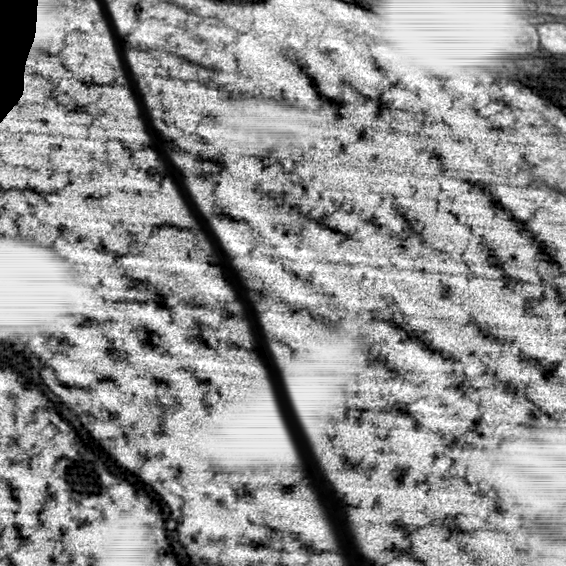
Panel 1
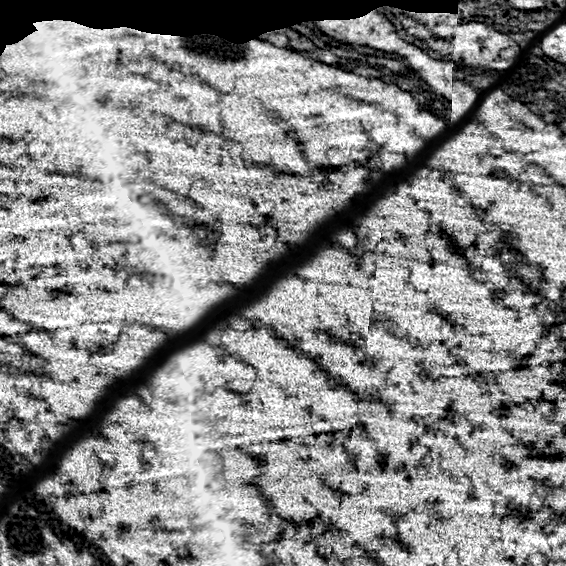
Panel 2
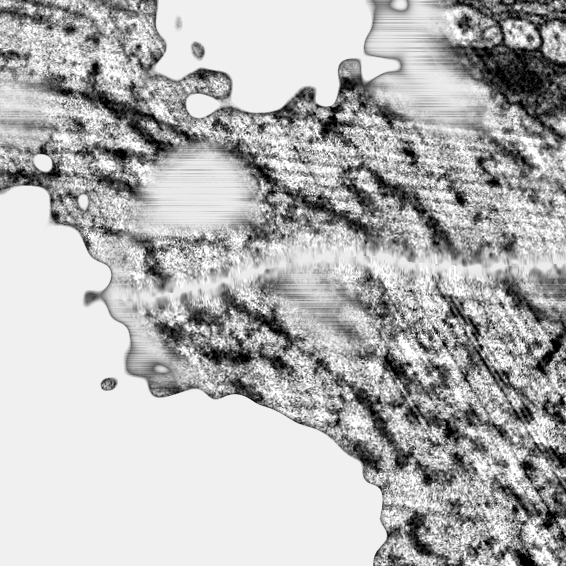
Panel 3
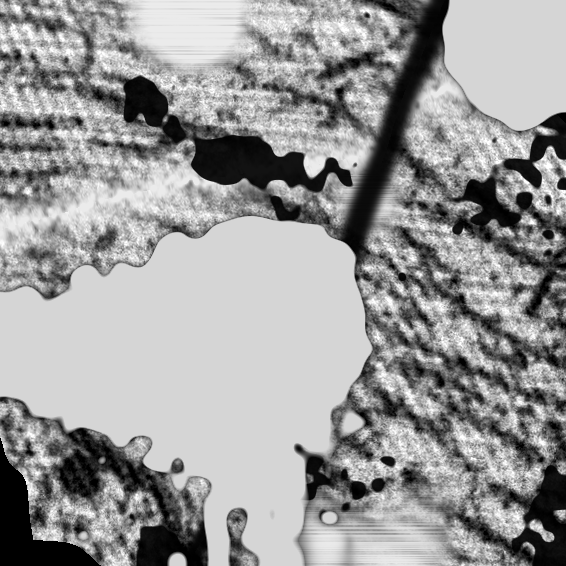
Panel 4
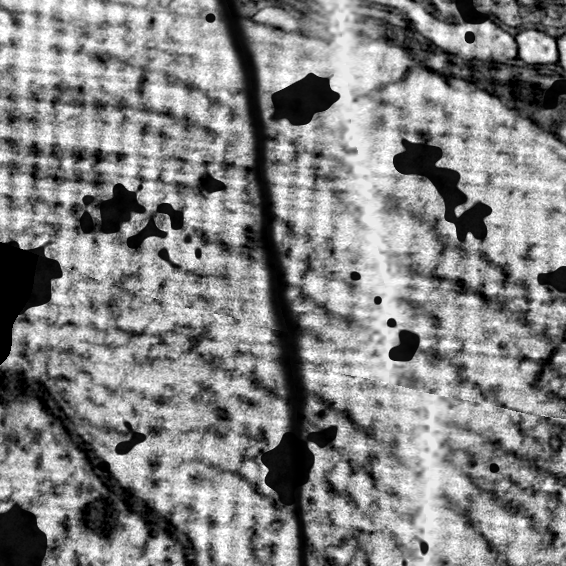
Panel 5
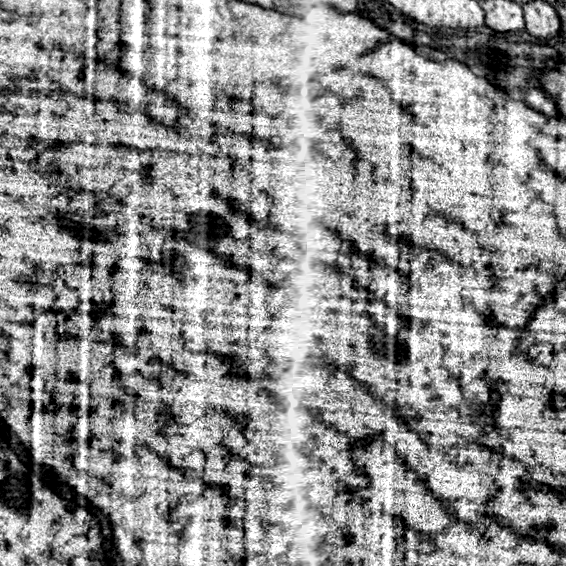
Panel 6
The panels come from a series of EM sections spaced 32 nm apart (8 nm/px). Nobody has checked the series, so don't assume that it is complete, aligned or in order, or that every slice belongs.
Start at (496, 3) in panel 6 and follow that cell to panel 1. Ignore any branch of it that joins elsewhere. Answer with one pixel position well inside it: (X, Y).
(558, 38)

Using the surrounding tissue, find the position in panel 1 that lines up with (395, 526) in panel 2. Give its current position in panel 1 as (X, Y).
(408, 539)

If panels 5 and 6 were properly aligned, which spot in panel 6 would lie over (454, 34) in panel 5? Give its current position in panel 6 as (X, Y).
(423, 3)

